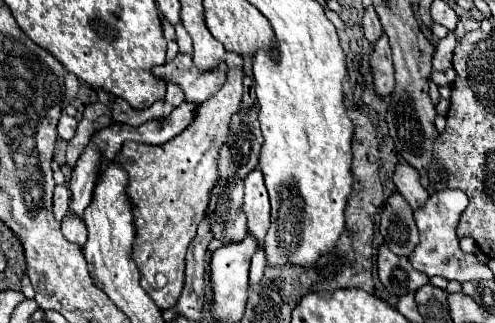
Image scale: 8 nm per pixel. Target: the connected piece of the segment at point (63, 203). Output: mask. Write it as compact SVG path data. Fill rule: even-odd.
M57 185L55 187L55 195L53 195L55 219L61 221L67 215L67 209L69 209L69 189L65 185Z

